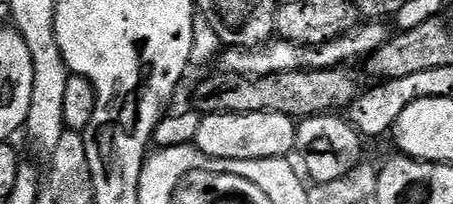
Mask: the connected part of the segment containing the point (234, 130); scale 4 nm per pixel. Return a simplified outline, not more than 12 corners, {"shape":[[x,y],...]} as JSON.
{"shape":[[208,113],[193,144],[216,159],[290,157],[295,118]]}

